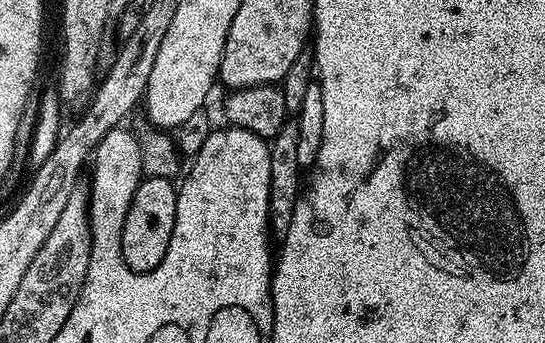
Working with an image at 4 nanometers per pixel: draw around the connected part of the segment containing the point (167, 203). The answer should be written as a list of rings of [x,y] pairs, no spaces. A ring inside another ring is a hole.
[[[158,175],[142,178],[135,189],[133,203],[127,209],[121,230],[121,256],[130,271],[154,271],[171,245],[177,212],[177,187],[173,179]]]

